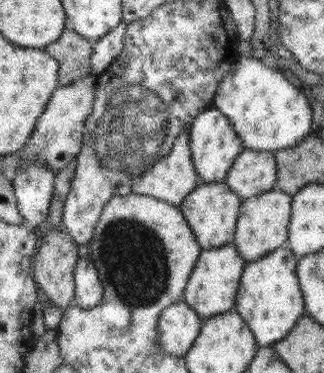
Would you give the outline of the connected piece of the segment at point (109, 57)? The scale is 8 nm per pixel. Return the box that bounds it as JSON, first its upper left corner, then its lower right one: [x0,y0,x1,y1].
[90,22,125,76]

